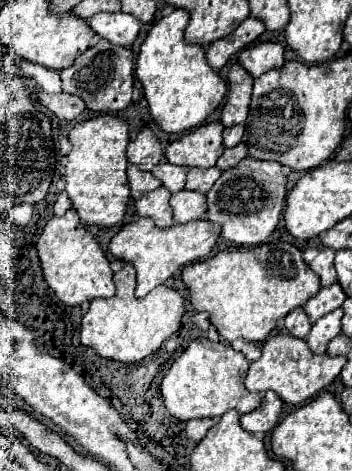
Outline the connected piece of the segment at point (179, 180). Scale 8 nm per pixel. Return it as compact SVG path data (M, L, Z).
M162 161L160 165L156 165L156 169L152 169L152 173L162 181L164 187L168 187L174 193L174 191L184 189L188 167L184 167L184 165L172 165L168 161Z

